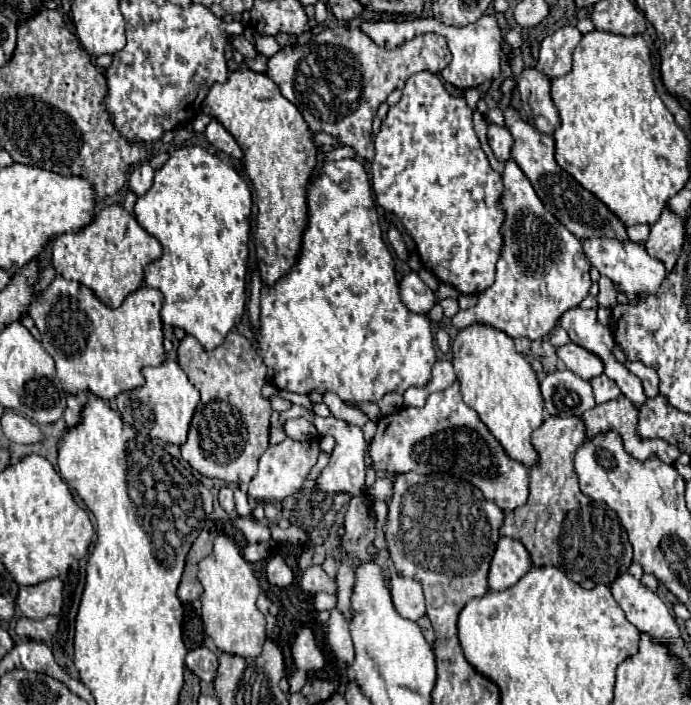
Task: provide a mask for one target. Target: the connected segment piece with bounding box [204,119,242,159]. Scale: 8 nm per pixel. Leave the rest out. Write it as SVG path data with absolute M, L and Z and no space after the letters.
M212 119L212 121L208 123L204 135L206 135L206 139L208 139L216 149L228 153L228 155L234 157L234 159L242 159L242 149L240 149L238 143L234 141L234 137L232 137L216 119Z

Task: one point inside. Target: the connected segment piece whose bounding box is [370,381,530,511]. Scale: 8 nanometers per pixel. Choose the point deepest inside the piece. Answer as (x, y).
(445, 435)

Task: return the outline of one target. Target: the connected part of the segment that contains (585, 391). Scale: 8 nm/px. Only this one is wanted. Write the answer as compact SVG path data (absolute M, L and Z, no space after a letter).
M564 369L546 375L540 383L544 407L550 415L580 417L584 411L596 405L590 381L584 381L576 373Z

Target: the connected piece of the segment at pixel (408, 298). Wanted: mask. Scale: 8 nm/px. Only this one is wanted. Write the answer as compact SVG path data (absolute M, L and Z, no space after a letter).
M408 273L400 281L400 297L412 313L428 313L436 303L432 289L418 277L418 273Z

